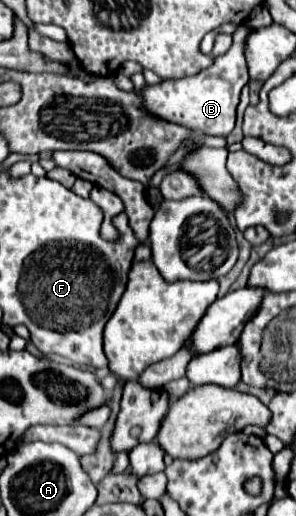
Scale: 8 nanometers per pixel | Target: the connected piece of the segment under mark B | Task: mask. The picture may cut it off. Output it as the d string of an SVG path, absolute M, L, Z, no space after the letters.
M240 25L234 33L233 44L229 52L215 58L215 64L209 66L209 70L203 70L201 74L189 76L189 78L171 78L161 80L159 84L145 84L139 94L143 98L143 110L153 114L159 120L173 122L185 128L191 128L195 132L213 134L213 136L227 136L235 126L235 110L239 104L241 88L249 82L247 64L243 58L243 48L250 29L246 25Z

